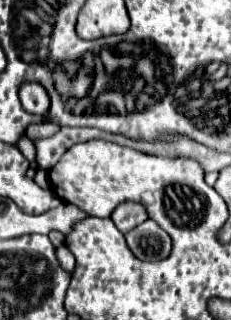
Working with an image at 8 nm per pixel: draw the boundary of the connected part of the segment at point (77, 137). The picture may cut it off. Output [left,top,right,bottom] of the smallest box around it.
[34,128,128,165]

